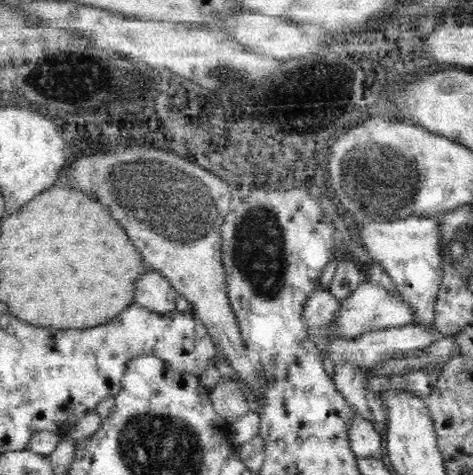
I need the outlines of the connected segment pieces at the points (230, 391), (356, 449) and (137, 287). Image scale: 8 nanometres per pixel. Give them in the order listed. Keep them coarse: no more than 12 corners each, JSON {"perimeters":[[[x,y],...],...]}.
{"perimeters":[[[220,378],[208,400],[231,424],[248,411],[237,381]],[[354,412],[348,445],[357,457],[383,459],[380,434]],[[160,274],[135,281],[134,303],[152,312],[174,312],[178,294]]]}

